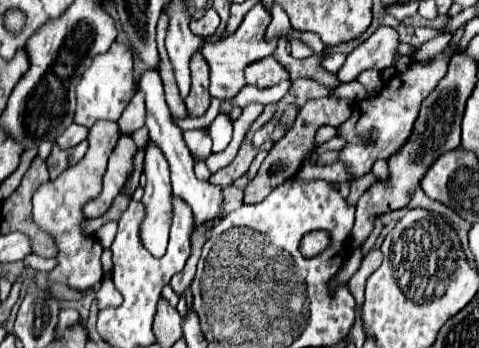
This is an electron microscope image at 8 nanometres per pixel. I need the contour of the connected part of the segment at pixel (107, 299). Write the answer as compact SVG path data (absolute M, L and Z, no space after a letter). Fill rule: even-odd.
M110 278L102 280L102 286L96 292L96 298L98 298L98 308L100 310L104 310L108 306L120 306L120 302L122 302L120 292L116 290L116 286L114 286L114 282Z

